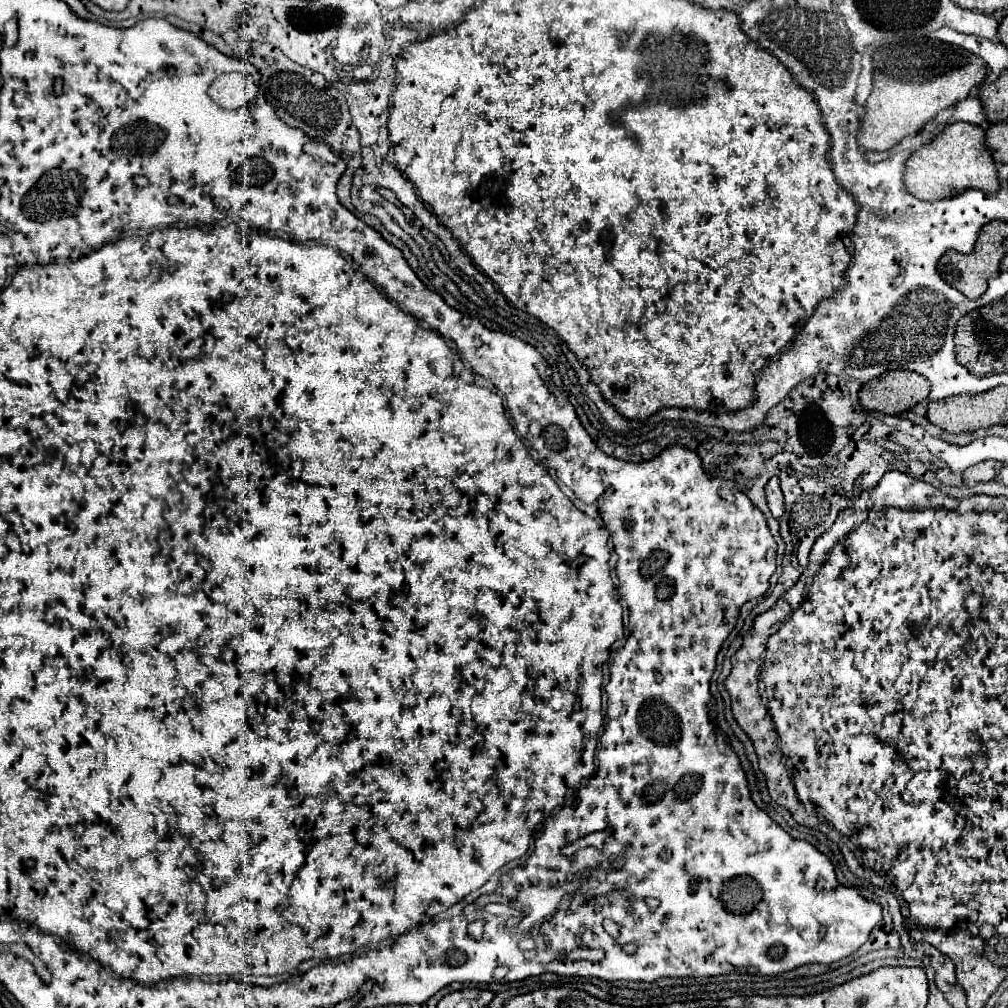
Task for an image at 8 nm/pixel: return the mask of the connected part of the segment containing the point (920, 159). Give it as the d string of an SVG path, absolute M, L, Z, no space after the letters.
M950 123L944 127L932 143L916 149L908 161L904 171L904 185L916 199L938 201L952 197L964 189L980 189L980 191L998 191L996 167L990 151L984 145L984 129L972 123Z

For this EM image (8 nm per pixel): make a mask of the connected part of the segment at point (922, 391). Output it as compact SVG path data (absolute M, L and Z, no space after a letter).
M896 369L866 381L858 391L858 399L868 411L898 415L924 401L928 393L930 383L922 375Z

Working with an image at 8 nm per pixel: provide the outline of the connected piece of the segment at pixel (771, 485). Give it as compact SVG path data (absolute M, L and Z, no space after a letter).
M772 477L772 481L768 481L766 497L768 497L768 507L770 507L772 515L776 519L780 519L784 515L784 495L782 495L782 489L780 489L780 481L776 477Z

